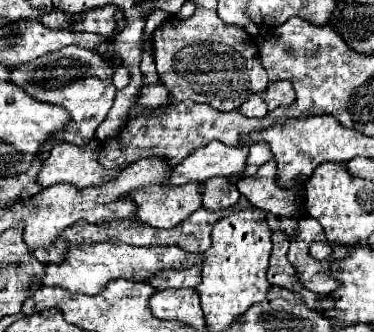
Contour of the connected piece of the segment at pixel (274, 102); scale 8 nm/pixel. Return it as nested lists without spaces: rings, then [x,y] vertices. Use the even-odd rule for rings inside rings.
[[[287,80],[271,82],[267,86],[267,92],[263,92],[263,100],[267,102],[269,110],[275,110],[279,106],[289,106],[295,100],[295,90],[293,90],[291,82],[287,82]]]

